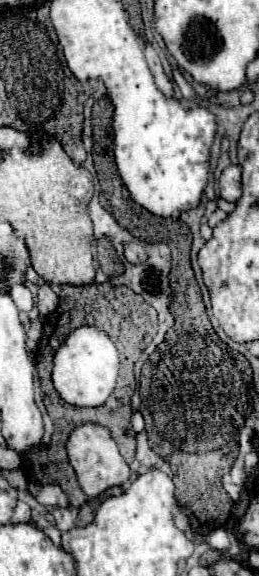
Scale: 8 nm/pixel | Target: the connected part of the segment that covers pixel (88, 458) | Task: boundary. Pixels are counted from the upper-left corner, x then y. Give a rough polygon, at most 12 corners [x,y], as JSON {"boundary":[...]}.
{"boundary":[[102,425],[70,433],[70,465],[88,497],[130,479]]}

